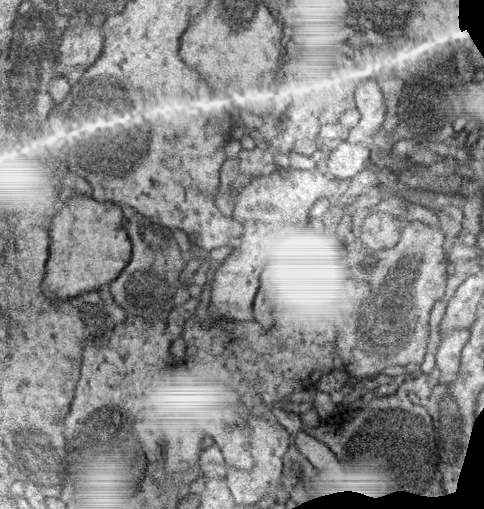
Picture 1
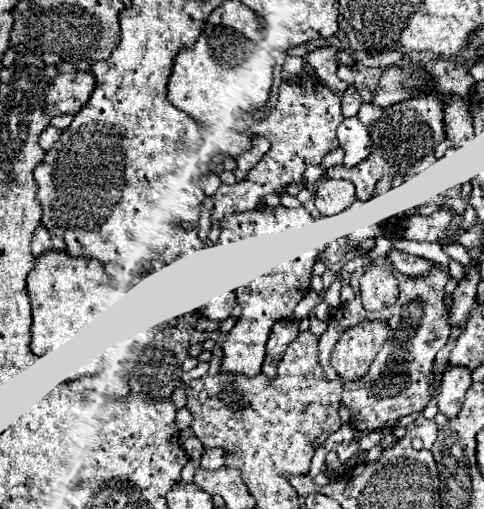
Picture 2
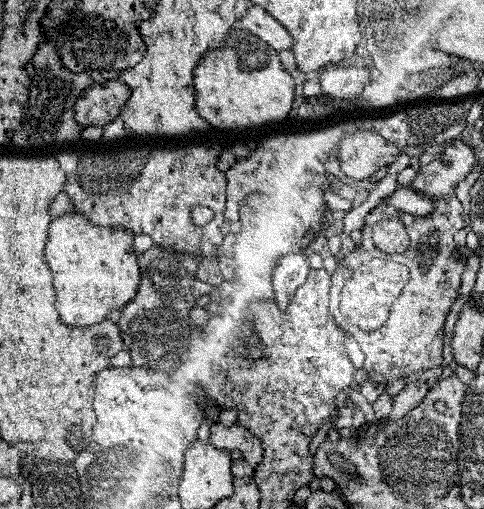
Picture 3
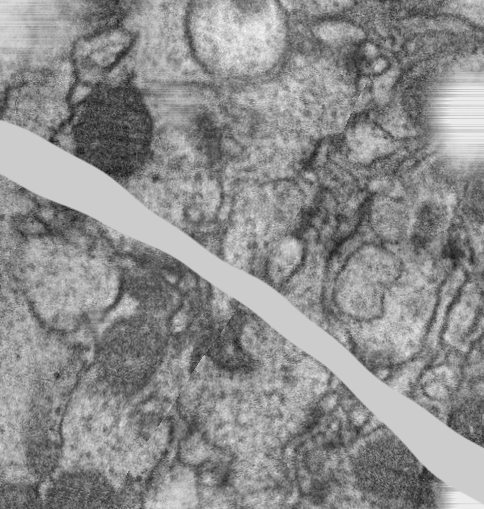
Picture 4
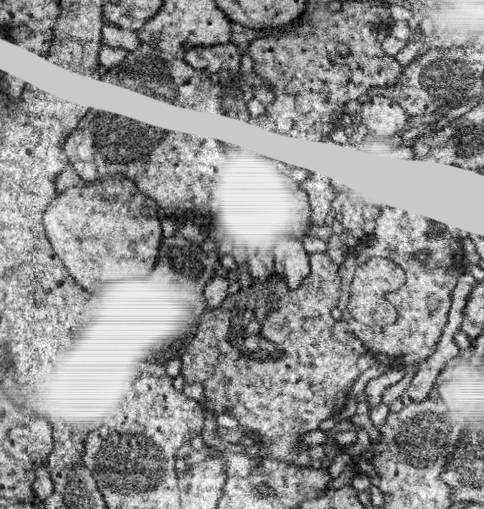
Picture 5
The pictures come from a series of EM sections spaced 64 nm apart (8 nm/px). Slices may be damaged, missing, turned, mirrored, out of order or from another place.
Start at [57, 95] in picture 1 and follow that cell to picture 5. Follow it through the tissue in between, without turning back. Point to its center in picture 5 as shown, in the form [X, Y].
[110, 58]

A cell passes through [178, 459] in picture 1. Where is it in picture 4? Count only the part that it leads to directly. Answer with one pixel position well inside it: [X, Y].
[172, 494]

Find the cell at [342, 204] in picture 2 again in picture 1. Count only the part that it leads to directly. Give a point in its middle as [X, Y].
[348, 161]

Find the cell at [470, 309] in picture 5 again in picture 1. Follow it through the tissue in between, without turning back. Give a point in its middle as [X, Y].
[448, 358]

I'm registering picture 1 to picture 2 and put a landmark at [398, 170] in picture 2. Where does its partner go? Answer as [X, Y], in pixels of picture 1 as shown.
[415, 138]

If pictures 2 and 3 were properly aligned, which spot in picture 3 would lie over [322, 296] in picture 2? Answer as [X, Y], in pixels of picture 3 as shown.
[335, 240]

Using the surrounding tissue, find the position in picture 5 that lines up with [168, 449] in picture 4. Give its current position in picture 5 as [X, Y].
[202, 427]

